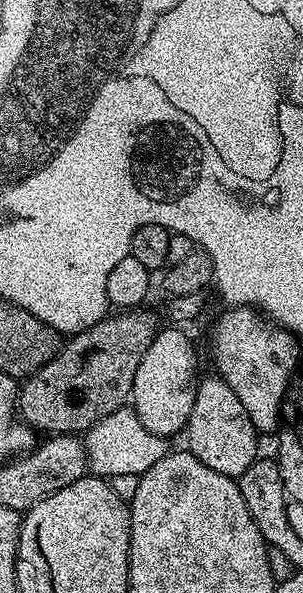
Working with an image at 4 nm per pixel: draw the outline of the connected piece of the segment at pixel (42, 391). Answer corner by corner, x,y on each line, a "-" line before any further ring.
144,310
115,312
115,317
107,315
91,329
73,334
49,363
21,382
18,412
22,420
46,435
82,435
125,406
134,391
136,367
160,328
160,322

